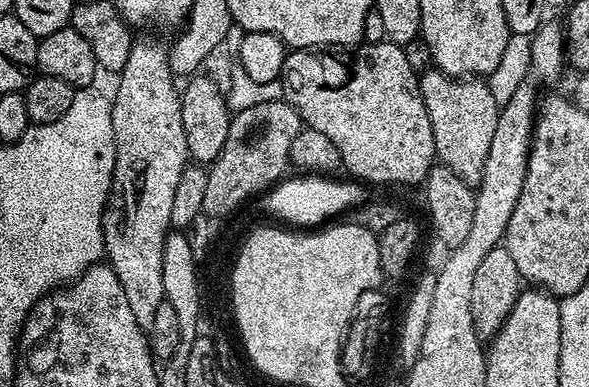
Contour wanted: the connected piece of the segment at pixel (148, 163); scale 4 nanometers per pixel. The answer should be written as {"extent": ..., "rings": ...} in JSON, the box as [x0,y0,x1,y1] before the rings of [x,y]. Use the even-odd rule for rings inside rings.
{"extent":[104,38,189,333],"rings":[[[137,38],[130,49],[126,65],[118,72],[116,95],[111,96],[112,124],[116,160],[112,190],[104,208],[104,254],[126,292],[126,301],[134,312],[134,321],[147,333],[154,325],[154,312],[164,301],[162,289],[162,249],[172,227],[170,208],[174,205],[174,188],[184,168],[189,166],[186,129],[182,129],[182,105],[177,80],[168,64],[169,48],[156,39]]]}

